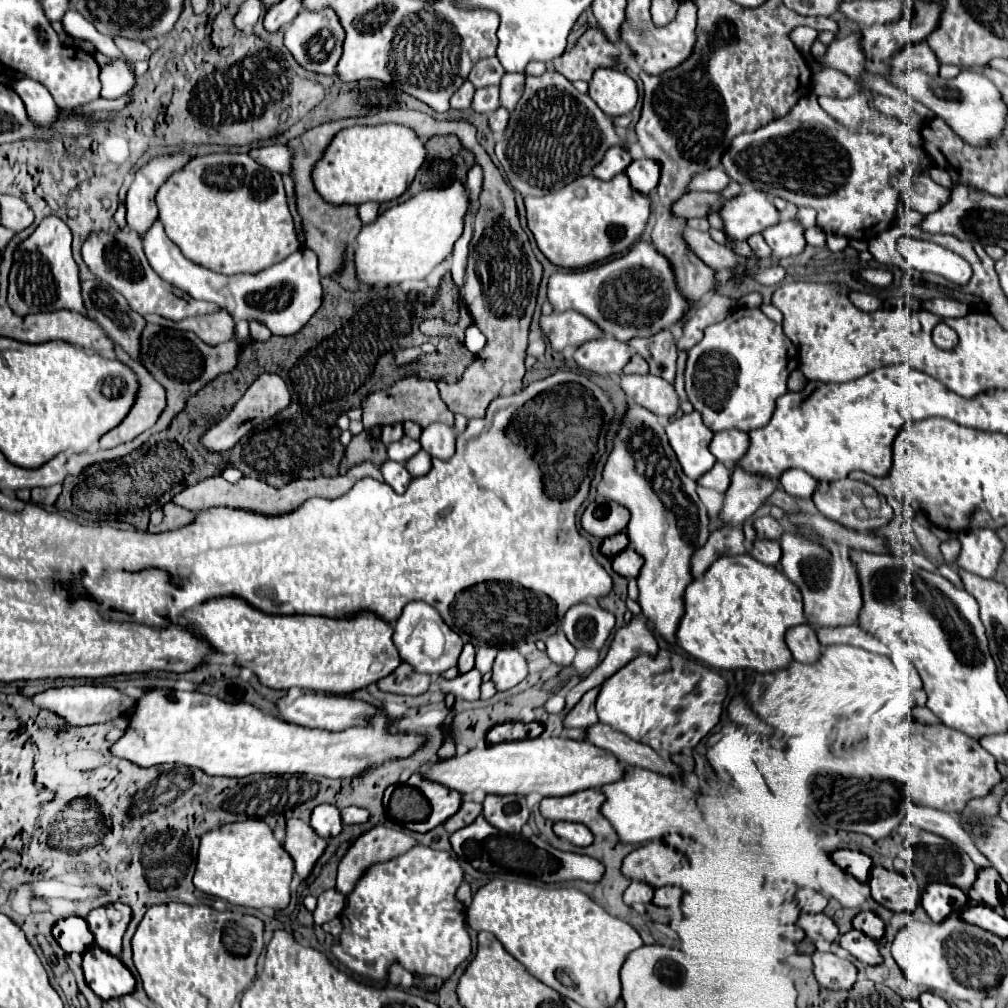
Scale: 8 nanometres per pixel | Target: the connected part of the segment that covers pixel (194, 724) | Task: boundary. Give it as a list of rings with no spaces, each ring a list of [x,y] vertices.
[[[149,688],[145,690],[127,712],[127,728],[123,736],[109,748],[113,756],[129,760],[137,766],[151,768],[157,764],[183,764],[189,768],[199,768],[209,776],[249,776],[255,772],[261,774],[317,774],[325,778],[351,778],[361,774],[377,764],[383,764],[391,758],[411,756],[421,744],[423,738],[415,734],[389,734],[387,718],[379,716],[369,722],[365,728],[347,728],[341,732],[327,732],[315,728],[303,728],[289,724],[273,714],[259,710],[253,704],[229,704],[217,696],[207,696],[201,692],[181,692],[171,688]]]

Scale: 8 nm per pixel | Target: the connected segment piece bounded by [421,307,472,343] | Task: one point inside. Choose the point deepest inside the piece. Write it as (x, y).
(433, 328)

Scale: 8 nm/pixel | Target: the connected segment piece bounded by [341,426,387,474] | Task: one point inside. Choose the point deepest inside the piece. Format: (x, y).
(361, 448)

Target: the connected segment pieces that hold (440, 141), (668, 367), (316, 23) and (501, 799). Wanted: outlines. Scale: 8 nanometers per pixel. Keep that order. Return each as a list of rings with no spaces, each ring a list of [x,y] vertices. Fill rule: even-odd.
[[[433,136],[427,142],[427,160],[417,174],[417,188],[443,188],[455,178],[465,178],[475,156],[457,136]]]
[[[661,330],[651,338],[633,338],[629,346],[641,354],[651,368],[651,374],[665,378],[667,382],[675,382],[677,374],[677,344],[669,330]]]
[[[323,8],[319,12],[301,10],[299,16],[285,28],[285,46],[303,68],[319,74],[333,74],[343,52],[343,26],[339,16],[331,8]]]
[[[487,796],[483,802],[485,820],[509,834],[519,834],[527,824],[529,814],[523,796]]]

